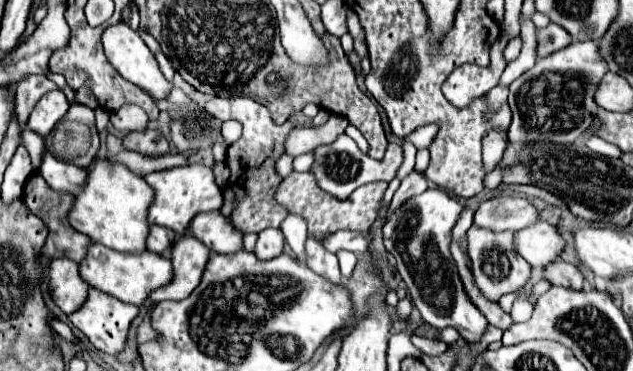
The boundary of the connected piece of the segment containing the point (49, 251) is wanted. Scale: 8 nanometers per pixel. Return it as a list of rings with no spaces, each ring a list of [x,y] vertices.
[[[33,173],[29,177],[29,181],[25,183],[25,191],[23,191],[23,201],[27,205],[27,209],[33,213],[33,215],[39,215],[39,219],[47,225],[49,229],[49,235],[47,235],[47,241],[41,249],[41,255],[47,255],[49,259],[55,259],[55,257],[67,257],[75,263],[81,263],[85,253],[87,253],[87,247],[89,247],[89,239],[75,231],[69,221],[67,221],[67,213],[69,213],[69,207],[73,203],[73,197],[69,197],[69,193],[59,193],[59,191],[53,191],[45,179],[39,175],[39,173]]]

